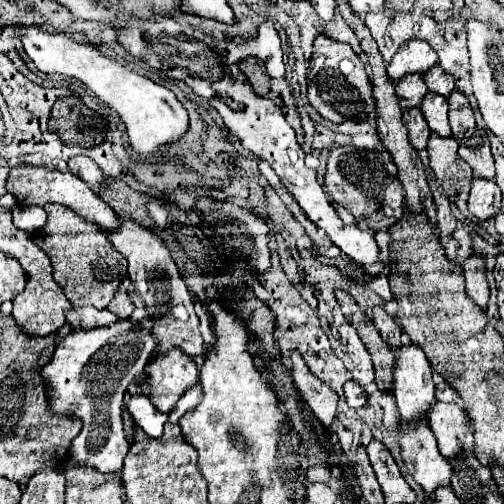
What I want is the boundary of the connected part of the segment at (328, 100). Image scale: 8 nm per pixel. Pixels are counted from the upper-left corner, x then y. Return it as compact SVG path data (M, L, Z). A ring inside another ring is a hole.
M318 36L314 40L314 52L308 68L308 100L322 118L334 124L340 124L344 120L362 122L372 118L376 112L372 82L364 70L360 56L348 44L324 36Z

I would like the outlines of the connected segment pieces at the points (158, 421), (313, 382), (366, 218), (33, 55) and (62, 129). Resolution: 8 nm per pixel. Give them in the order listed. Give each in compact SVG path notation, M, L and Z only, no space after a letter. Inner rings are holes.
M132 394L128 398L128 410L134 418L134 422L152 438L158 438L164 424L168 422L168 414L162 414L148 396L144 394Z
M298 350L290 352L290 360L292 360L292 376L294 376L294 384L300 392L300 396L304 398L304 402L308 402L308 406L312 408L312 412L316 414L316 418L320 418L320 422L324 426L332 426L334 414L336 414L336 402L338 396L332 392L330 386L326 386L324 382L320 382L304 364L302 356L298 354Z
M350 146L334 148L328 158L324 184L328 186L334 202L344 204L358 220L362 220L374 232L386 232L404 216L402 184L388 152L376 154L368 150L354 150Z
M28 28L22 32L22 44L30 60L44 74L62 74L80 80L86 88L90 88L100 102L112 108L126 126L130 148L140 154L164 154L168 146L186 136L190 128L188 112L178 102L172 90L154 84L152 80L120 66L108 56L100 54L86 42L76 42L66 34L48 34L38 28Z
M76 94L56 100L48 122L48 130L60 136L66 146L76 144L82 148L98 146L106 138L108 128L108 120L90 110Z

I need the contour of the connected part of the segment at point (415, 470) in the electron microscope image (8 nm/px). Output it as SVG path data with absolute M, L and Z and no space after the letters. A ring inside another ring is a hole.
M428 424L420 426L420 430L406 426L400 438L400 446L410 476L424 488L430 498L440 486L450 486L452 468L448 462L444 462L444 456L440 454Z

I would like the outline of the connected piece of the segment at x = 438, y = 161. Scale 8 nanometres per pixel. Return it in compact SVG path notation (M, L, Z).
M432 134L428 140L430 168L436 174L440 186L448 196L468 196L474 180L472 168L458 156L458 144L454 138L442 138Z

